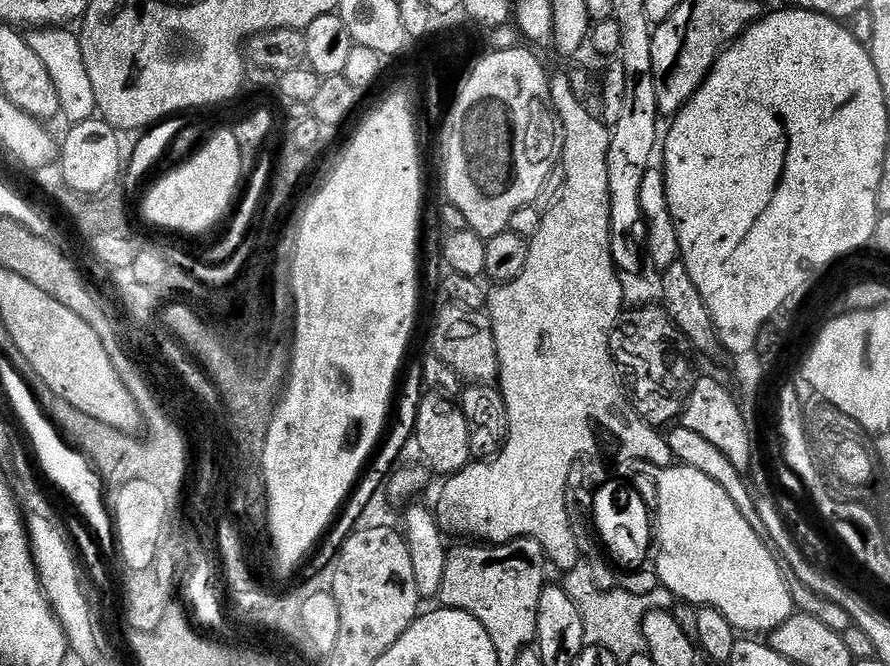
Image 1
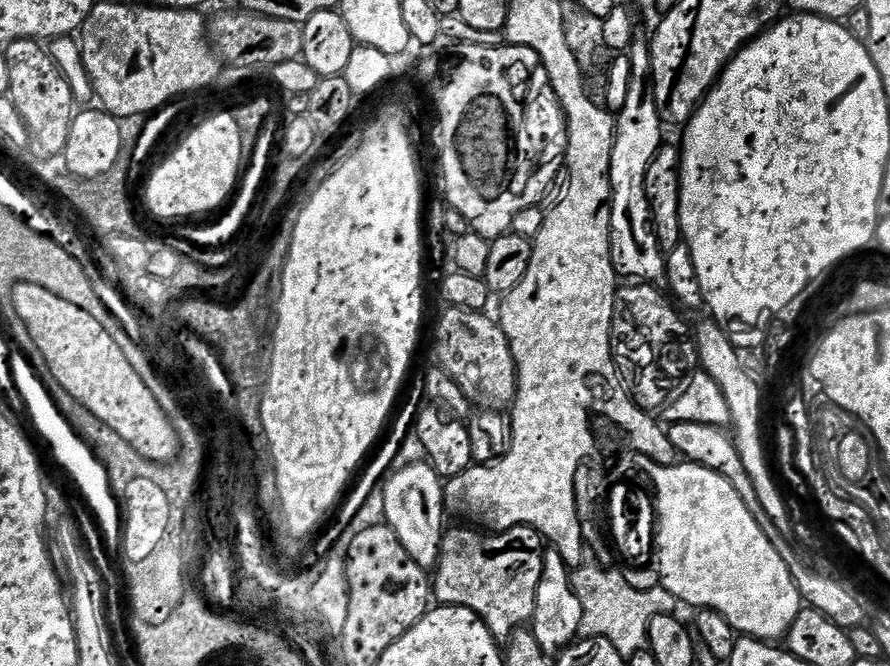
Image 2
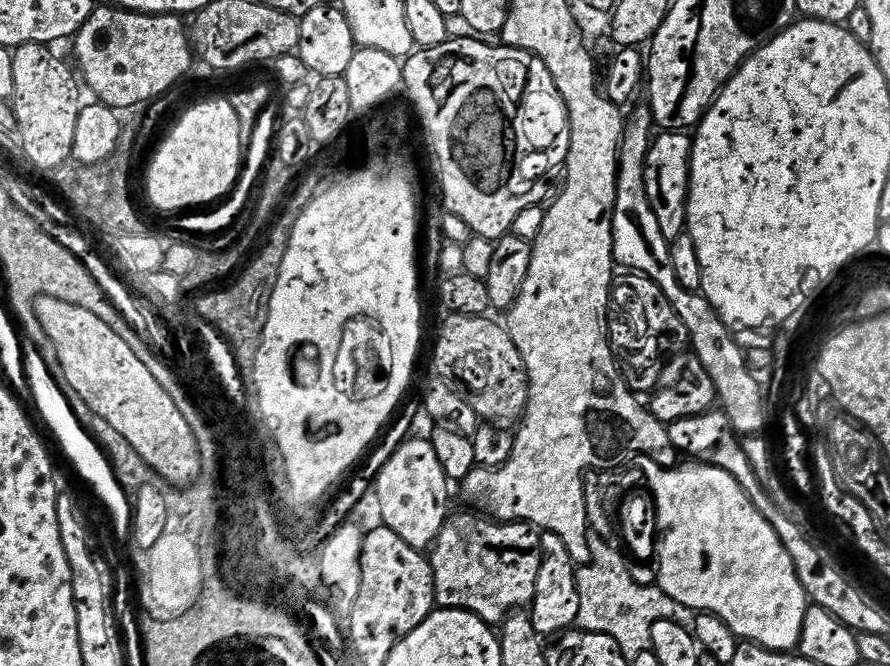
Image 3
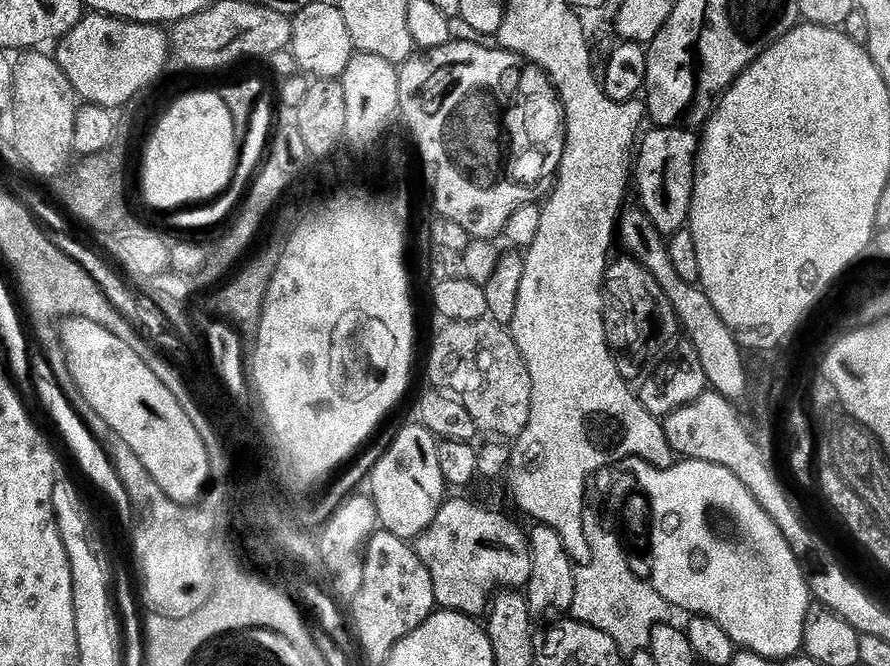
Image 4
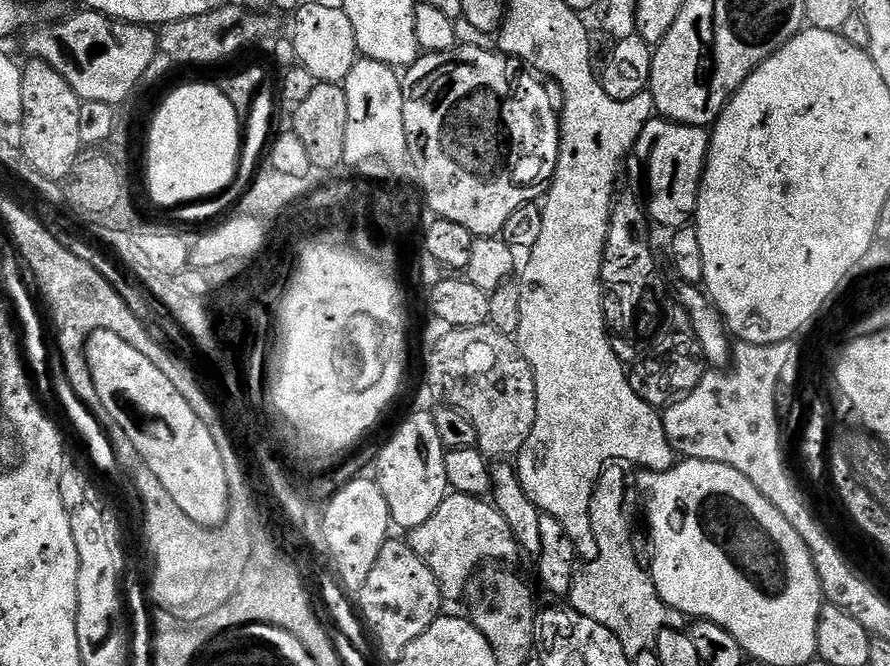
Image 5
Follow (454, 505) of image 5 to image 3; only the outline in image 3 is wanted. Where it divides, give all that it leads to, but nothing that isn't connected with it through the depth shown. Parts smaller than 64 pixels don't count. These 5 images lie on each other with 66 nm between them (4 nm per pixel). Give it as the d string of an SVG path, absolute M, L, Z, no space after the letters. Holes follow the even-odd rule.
M467 511L461 516L449 515L430 549L436 608L462 608L482 618L490 626L500 626L513 612L527 609L532 603L534 586L538 586L538 566L542 566L544 557L540 553L542 533L530 524L497 522L475 511Z

